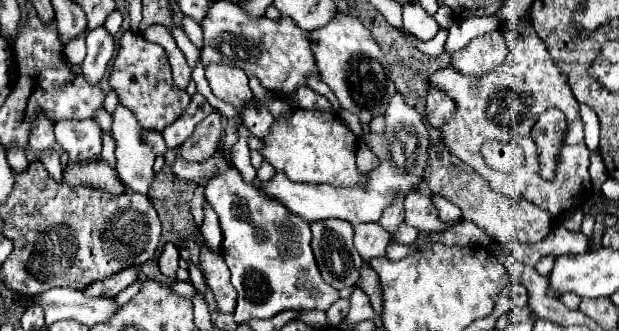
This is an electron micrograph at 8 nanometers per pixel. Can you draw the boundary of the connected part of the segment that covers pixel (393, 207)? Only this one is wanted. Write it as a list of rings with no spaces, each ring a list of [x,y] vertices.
[[[396,196],[396,200],[382,212],[380,216],[380,224],[382,228],[386,228],[390,234],[396,232],[396,226],[404,220],[404,196]]]

